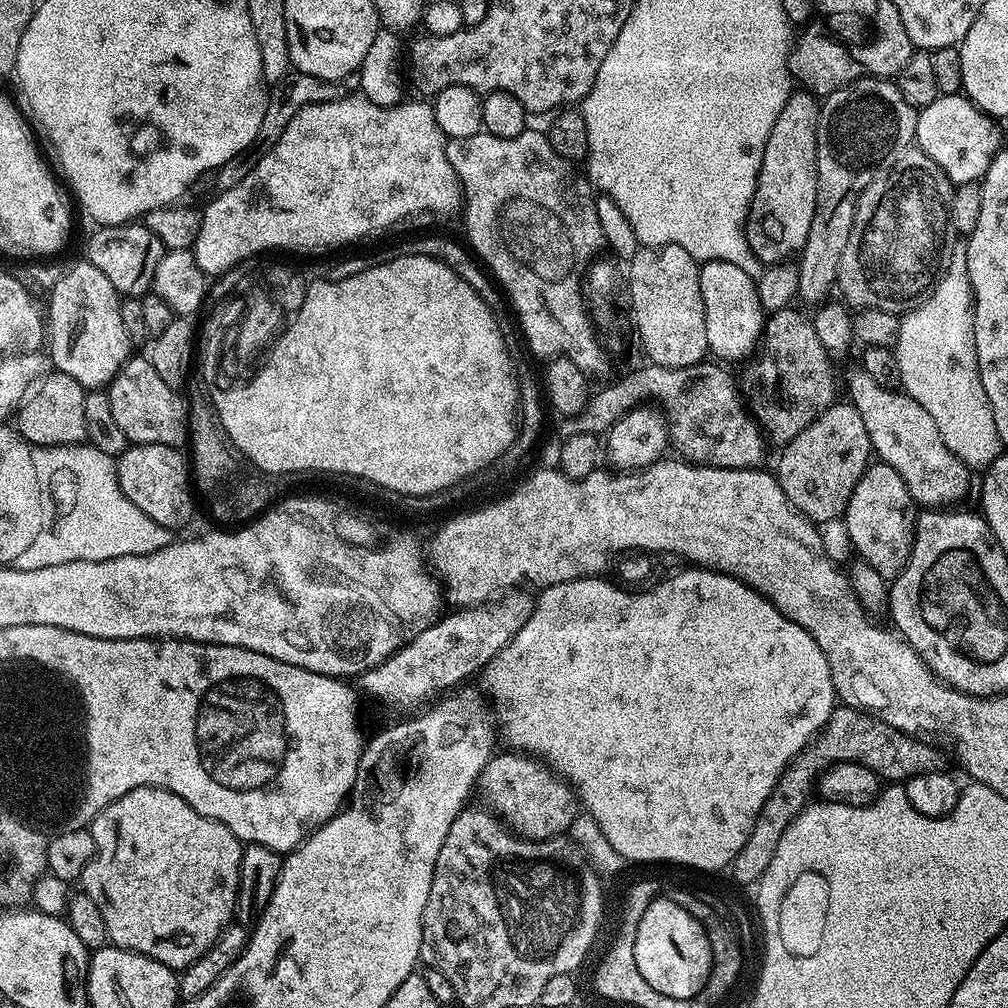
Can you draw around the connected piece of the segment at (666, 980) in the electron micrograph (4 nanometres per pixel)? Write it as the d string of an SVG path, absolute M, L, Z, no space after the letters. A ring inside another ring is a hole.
M671 898L653 900L642 914L634 958L637 959L638 973L654 990L679 1000L689 1000L698 995L712 969L712 951L704 927L688 913L687 908L678 906Z

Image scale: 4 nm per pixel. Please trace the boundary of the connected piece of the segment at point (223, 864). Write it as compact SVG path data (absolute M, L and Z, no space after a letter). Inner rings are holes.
M145 786L130 790L116 800L105 803L103 810L92 819L90 831L94 838L96 853L92 855L92 860L84 871L82 891L90 898L94 898L94 906L98 906L98 910L102 914L102 922L108 931L109 941L117 949L131 952L137 956L149 956L152 960L162 962L167 968L183 970L193 964L202 954L206 954L206 950L210 950L210 946L224 933L224 929L233 923L236 895L238 894L238 874L240 873L244 844L222 822L198 814L198 810L194 810L186 801L178 798L178 794L174 794L170 790Z

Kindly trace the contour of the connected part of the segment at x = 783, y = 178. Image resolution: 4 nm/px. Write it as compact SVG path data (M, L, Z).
M807 90L792 91L786 106L782 106L782 114L778 114L778 122L774 122L774 130L770 130L770 138L766 138L762 166L758 170L756 189L748 207L748 221L744 223L746 242L765 266L795 257L810 234L810 222L814 222L816 205L816 135L820 105L821 101L813 93Z

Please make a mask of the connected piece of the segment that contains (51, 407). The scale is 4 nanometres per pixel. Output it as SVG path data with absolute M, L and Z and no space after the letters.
M55 370L40 376L26 389L15 409L14 427L31 444L53 448L63 444L83 444L86 434L86 389L74 378Z

